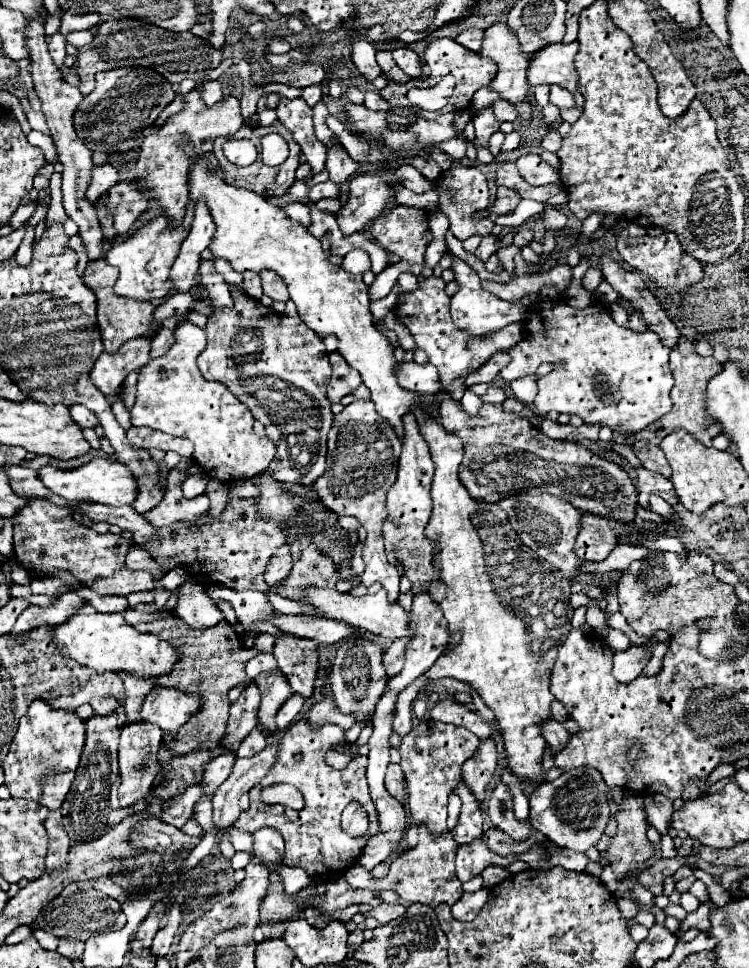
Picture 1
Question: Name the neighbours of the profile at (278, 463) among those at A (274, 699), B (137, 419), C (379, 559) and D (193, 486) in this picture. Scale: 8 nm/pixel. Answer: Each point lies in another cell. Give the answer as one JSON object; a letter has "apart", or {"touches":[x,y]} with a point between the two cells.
{"A":"apart","B":{"touches":[219,381]},"C":{"touches":[326,452]},"D":"apart"}

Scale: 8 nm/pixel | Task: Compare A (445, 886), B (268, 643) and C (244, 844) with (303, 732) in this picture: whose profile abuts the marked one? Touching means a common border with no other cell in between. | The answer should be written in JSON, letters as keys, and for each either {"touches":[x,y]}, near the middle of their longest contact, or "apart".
{"A":{"touches":[349,867]},"B":"apart","C":{"touches":[242,831]}}

